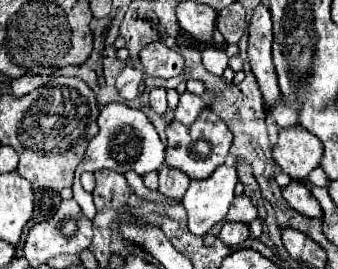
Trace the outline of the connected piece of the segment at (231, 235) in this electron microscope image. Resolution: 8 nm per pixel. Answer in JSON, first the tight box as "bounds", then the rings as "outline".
{"bounds":[219,222,249,246],"outline":[[[225,222],[221,232],[219,232],[219,238],[223,238],[223,242],[227,242],[227,246],[239,246],[239,244],[243,244],[249,238],[247,224]]]}

